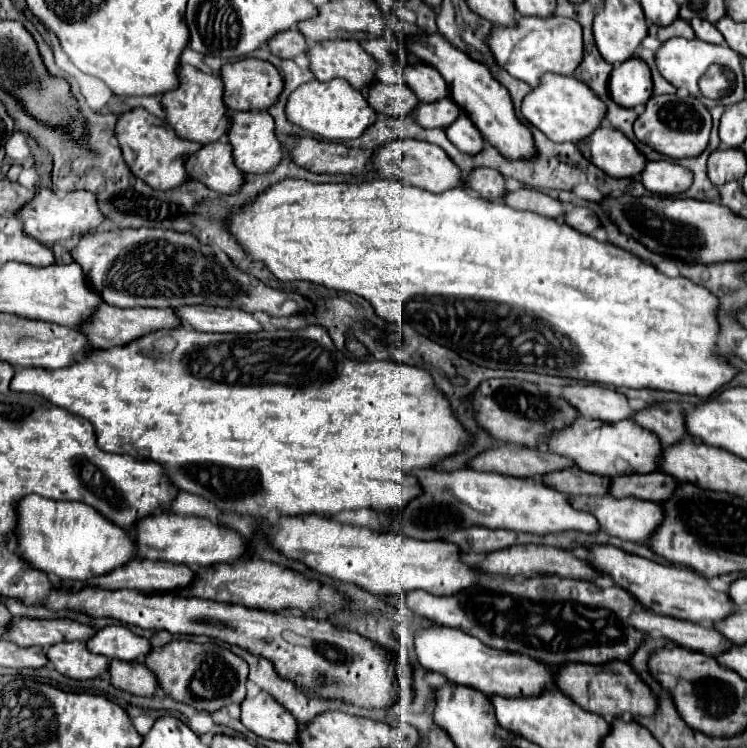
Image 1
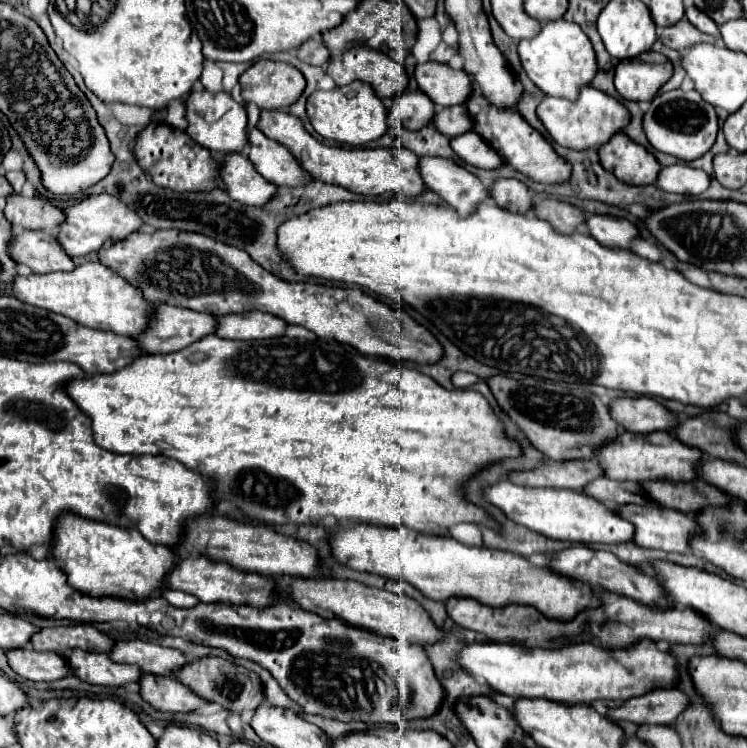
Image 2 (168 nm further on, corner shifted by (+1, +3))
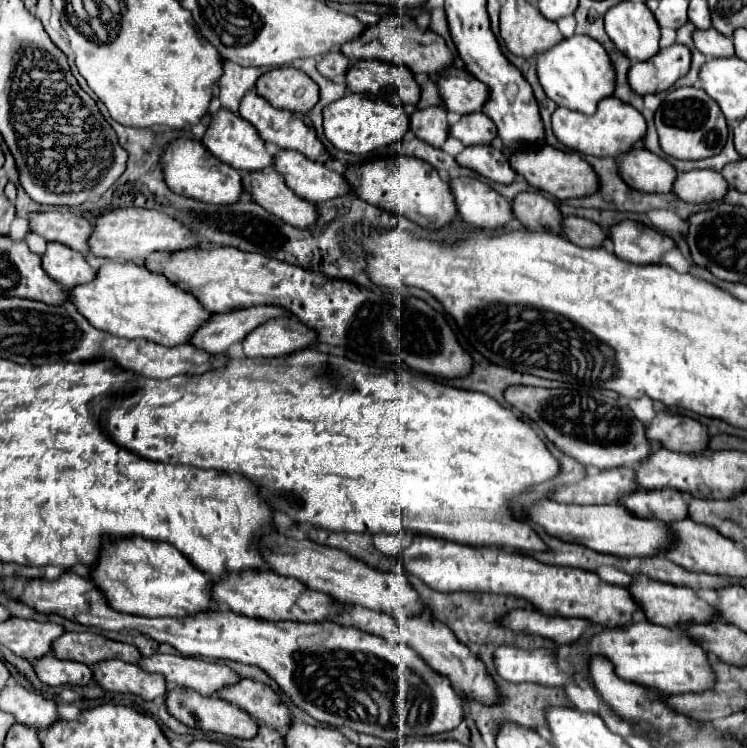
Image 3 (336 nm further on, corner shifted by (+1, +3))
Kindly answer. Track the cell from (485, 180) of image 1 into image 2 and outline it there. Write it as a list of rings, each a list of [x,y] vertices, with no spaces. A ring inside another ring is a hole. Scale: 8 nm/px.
[[[497,179],[491,189],[491,197],[495,203],[511,213],[527,215],[533,209],[533,197],[525,183],[517,179]]]

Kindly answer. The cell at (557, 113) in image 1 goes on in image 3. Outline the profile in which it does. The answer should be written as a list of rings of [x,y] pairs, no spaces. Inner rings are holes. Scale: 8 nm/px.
[[[605,97],[599,101],[597,111],[591,117],[585,117],[583,113],[571,111],[567,107],[557,107],[555,113],[551,115],[551,127],[555,137],[573,151],[579,151],[583,155],[593,155],[593,157],[615,157],[641,141],[647,123],[635,107],[619,101],[617,97]]]

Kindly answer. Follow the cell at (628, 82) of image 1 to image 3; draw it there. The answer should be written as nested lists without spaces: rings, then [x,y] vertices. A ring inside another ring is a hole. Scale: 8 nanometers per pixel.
[[[671,45],[667,49],[661,49],[653,59],[633,63],[627,81],[629,87],[639,93],[661,93],[667,91],[679,77],[683,77],[689,71],[691,65],[691,53],[685,45]]]

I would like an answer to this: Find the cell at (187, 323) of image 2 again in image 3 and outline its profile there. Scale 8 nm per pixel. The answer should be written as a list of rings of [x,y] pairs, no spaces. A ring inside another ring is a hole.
[[[259,305],[229,313],[213,313],[211,319],[207,319],[207,323],[201,325],[199,331],[195,331],[195,335],[191,335],[189,345],[203,349],[207,353],[225,353],[229,345],[233,345],[235,341],[243,341],[247,333],[251,333],[255,327],[279,315],[289,313],[273,305]]]

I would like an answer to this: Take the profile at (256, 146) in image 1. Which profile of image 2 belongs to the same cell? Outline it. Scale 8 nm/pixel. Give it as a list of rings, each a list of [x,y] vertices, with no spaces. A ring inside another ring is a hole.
[[[257,127],[249,129],[249,159],[255,163],[255,169],[275,185],[305,187],[313,181],[287,147],[265,137]]]

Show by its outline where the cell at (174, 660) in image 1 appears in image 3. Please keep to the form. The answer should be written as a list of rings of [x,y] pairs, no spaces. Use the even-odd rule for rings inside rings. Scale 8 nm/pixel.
[[[239,679],[239,683],[223,687],[223,691],[219,691],[219,697],[247,711],[255,721],[277,731],[287,729],[291,721],[287,705],[283,705],[277,693],[273,693],[273,689],[265,683],[253,679]]]

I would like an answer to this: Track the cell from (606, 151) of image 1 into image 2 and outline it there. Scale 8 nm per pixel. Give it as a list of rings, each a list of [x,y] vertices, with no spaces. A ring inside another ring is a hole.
[[[617,133],[609,143],[599,147],[599,159],[607,171],[627,185],[653,185],[661,171],[657,159],[625,133]]]

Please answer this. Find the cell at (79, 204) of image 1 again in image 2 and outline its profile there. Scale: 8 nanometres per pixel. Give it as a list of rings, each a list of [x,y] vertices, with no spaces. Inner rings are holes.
[[[91,195],[83,199],[81,203],[65,209],[65,223],[59,227],[59,243],[65,247],[65,251],[71,257],[81,257],[89,253],[97,253],[107,241],[125,241],[131,233],[137,233],[143,227],[143,219],[135,215],[133,209],[129,209],[121,199],[115,199],[113,195]]]

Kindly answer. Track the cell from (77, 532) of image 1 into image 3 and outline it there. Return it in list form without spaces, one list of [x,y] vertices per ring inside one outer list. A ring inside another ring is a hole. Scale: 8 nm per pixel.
[[[119,539],[119,543],[107,543],[103,547],[103,555],[99,555],[99,563],[91,567],[91,581],[107,599],[111,599],[111,605],[117,611],[133,613],[133,615],[145,615],[145,617],[181,617],[181,615],[195,615],[195,611],[209,609],[209,587],[211,579],[199,571],[195,565],[191,565],[175,547],[167,543],[151,543],[149,539]]]

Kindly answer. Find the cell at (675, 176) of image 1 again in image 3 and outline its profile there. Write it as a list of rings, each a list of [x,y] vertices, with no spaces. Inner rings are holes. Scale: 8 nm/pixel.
[[[693,169],[677,175],[673,193],[687,203],[711,203],[727,193],[727,181],[721,173],[709,169]]]

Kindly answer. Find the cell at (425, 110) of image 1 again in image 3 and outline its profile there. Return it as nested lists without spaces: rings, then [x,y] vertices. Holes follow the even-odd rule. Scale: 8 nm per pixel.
[[[481,111],[463,115],[457,123],[449,129],[451,137],[457,137],[465,145],[479,145],[479,143],[491,143],[497,135],[495,123]]]

